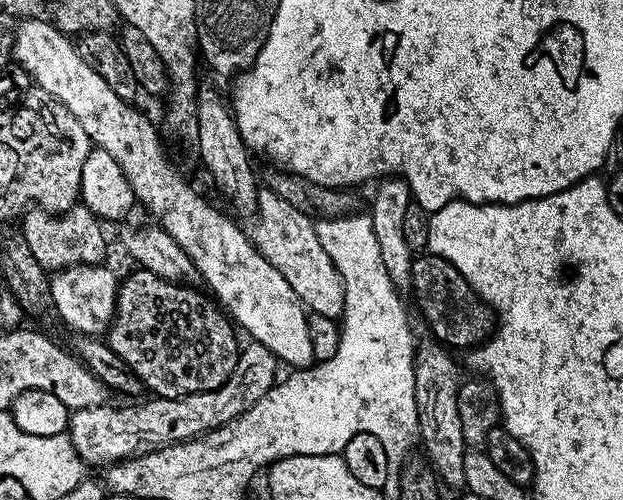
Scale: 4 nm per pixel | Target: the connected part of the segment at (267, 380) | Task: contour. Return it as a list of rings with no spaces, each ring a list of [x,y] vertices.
[[[244,348],[240,352],[237,367],[233,367],[233,375],[229,375],[227,382],[213,391],[201,391],[193,395],[170,399],[152,396],[151,401],[145,402],[144,405],[135,405],[139,403],[127,403],[131,405],[108,403],[97,407],[89,407],[88,409],[74,410],[69,417],[69,436],[75,442],[75,447],[79,450],[84,466],[103,465],[102,467],[110,467],[117,461],[126,461],[128,457],[134,457],[141,453],[152,453],[162,449],[164,445],[191,441],[195,437],[203,437],[206,433],[221,428],[222,425],[230,425],[240,415],[249,412],[277,384],[277,376],[275,377],[277,358],[265,348],[251,348],[255,349]]]

